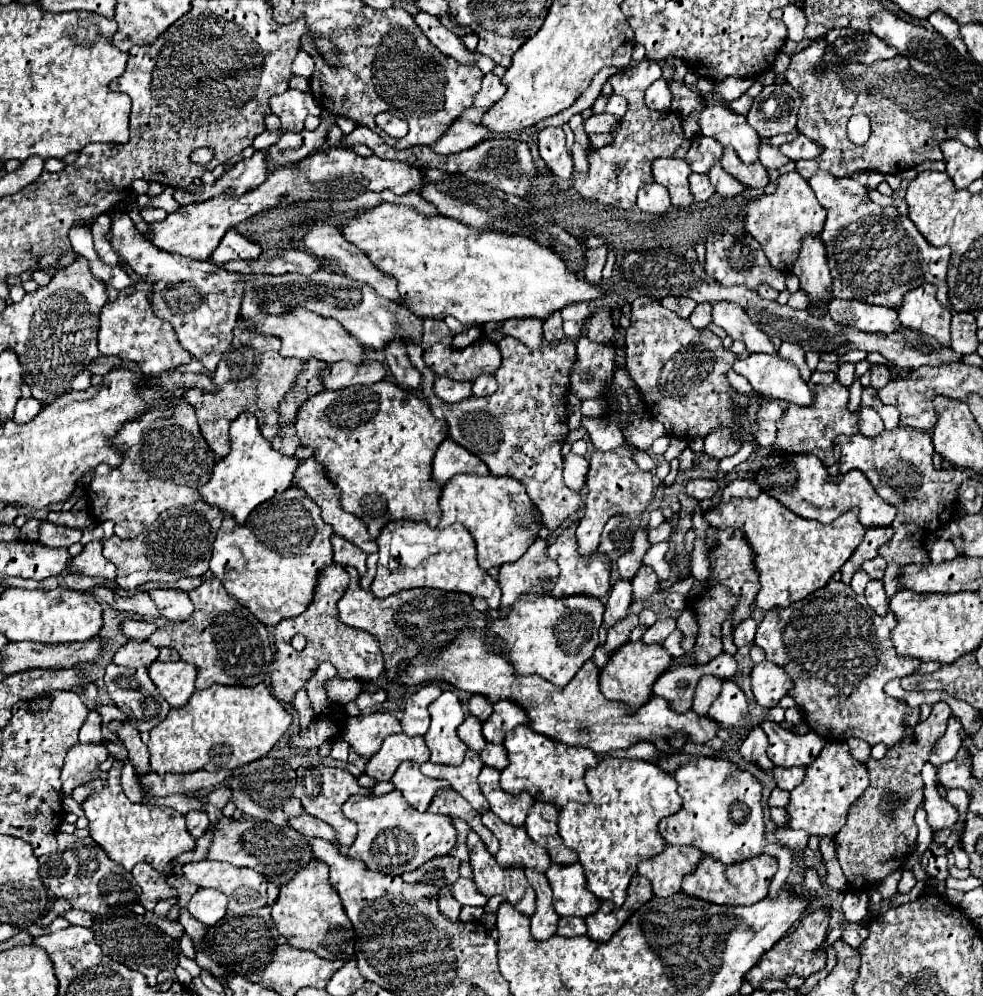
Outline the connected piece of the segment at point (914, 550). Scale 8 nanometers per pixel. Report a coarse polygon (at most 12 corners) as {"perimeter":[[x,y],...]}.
{"perimeter":[[929,432],[837,436],[897,508],[887,562],[929,564],[923,542],[957,510],[957,470],[933,466]]}

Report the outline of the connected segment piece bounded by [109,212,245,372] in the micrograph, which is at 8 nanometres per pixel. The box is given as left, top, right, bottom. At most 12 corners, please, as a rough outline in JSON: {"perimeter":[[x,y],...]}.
{"perimeter":[[125,212],[109,244],[215,372],[245,276],[159,250]]}

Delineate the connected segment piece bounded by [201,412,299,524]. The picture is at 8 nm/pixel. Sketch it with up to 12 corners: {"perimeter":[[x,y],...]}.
{"perimeter":[[251,412],[201,488],[239,524],[291,488],[299,460],[277,452]]}

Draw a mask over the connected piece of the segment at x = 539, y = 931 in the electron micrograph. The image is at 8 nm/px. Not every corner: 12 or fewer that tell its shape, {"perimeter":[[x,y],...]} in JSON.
{"perimeter":[[545,874],[525,876],[537,894],[531,916],[535,940],[547,940],[557,932],[559,916],[553,912]]}

